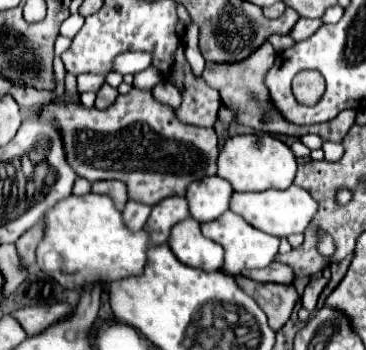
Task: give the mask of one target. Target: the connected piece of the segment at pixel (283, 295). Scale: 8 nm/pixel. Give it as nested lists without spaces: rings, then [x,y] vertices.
[[[235,276],[235,282],[239,284],[239,288],[243,288],[243,292],[253,296],[253,300],[259,304],[259,308],[263,308],[273,330],[279,330],[289,320],[293,306],[299,298],[291,284],[287,284],[287,286],[269,284],[269,282],[261,284],[261,282],[243,278],[243,276]]]

